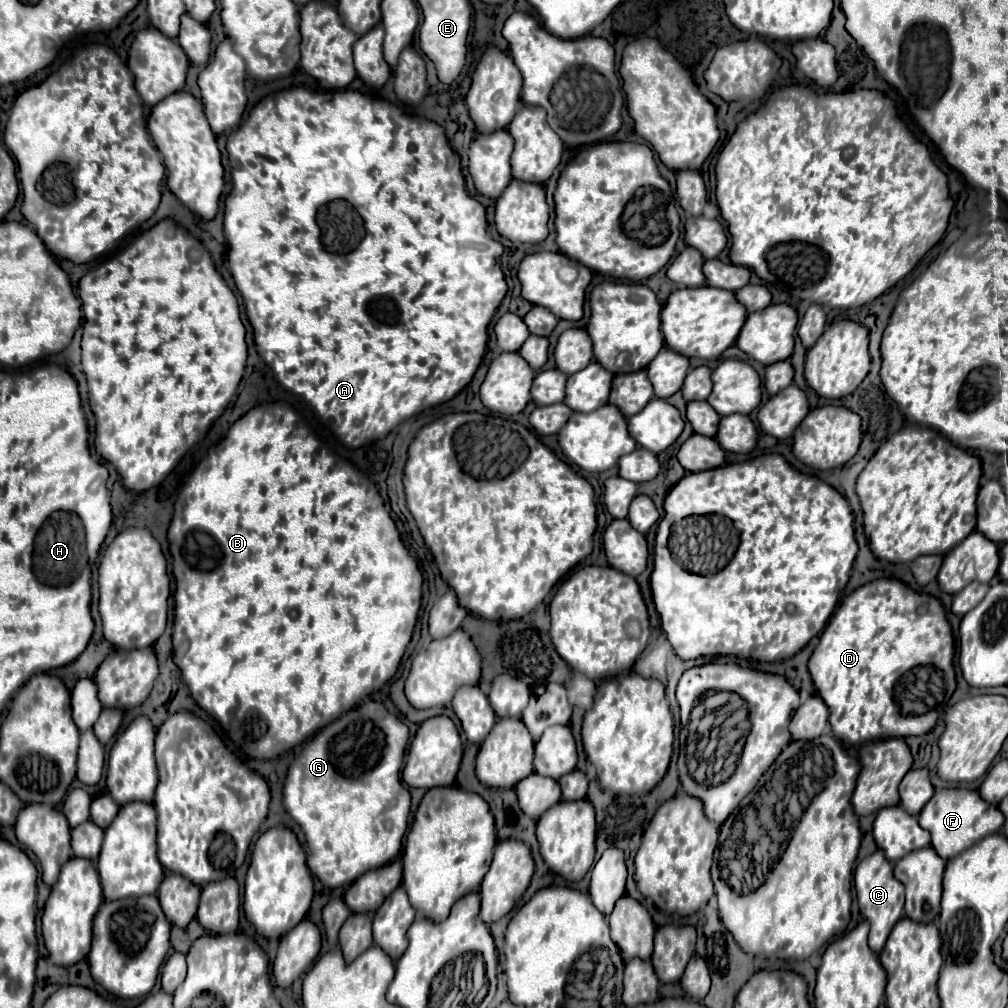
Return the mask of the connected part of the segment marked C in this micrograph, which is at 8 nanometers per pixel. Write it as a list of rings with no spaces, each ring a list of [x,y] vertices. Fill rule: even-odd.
[[[874,852],[872,856],[864,858],[854,874],[854,888],[856,888],[856,898],[858,898],[858,908],[860,914],[868,920],[870,924],[870,936],[868,936],[868,946],[872,952],[880,954],[884,950],[884,944],[888,940],[890,930],[894,924],[902,918],[904,912],[904,886],[896,880],[892,872],[892,864],[884,858],[884,852]]]

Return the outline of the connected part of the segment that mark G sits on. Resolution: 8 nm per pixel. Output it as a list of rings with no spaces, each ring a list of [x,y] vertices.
[[[366,700],[358,708],[346,712],[312,740],[292,762],[284,782],[284,808],[300,824],[306,838],[308,868],[328,888],[352,884],[358,876],[372,868],[390,864],[402,848],[410,816],[410,792],[400,782],[402,760],[408,748],[408,726],[390,714],[384,704]]]

